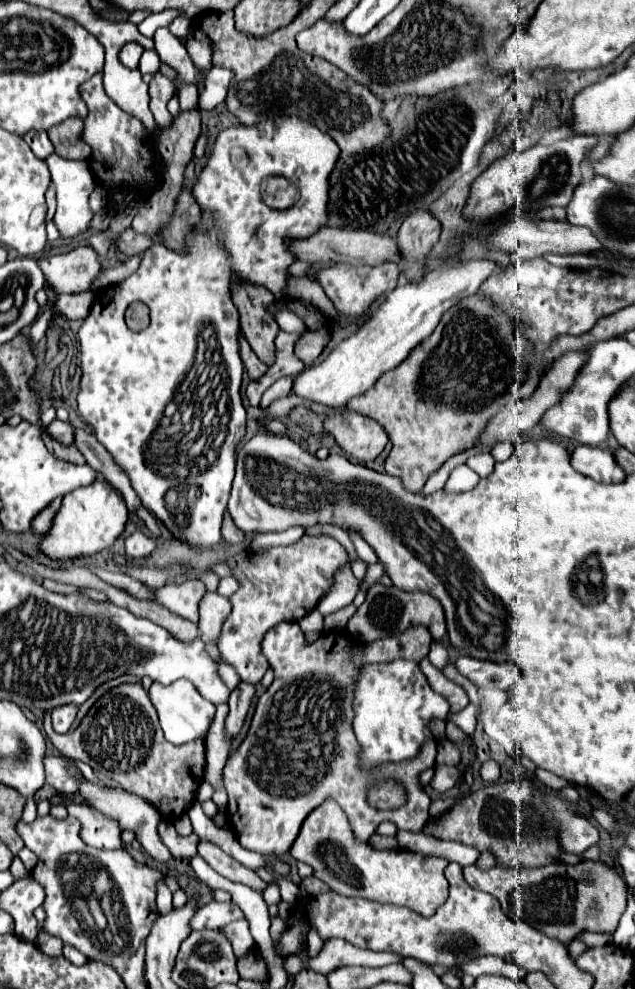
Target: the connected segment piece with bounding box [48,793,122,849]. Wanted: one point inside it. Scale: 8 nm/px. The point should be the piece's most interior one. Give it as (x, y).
(100, 832)

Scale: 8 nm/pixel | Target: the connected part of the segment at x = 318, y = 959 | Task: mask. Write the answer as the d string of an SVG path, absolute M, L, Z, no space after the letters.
M328 939L324 941L320 953L306 962L307 967L312 967L318 973L332 973L338 967L346 965L366 965L366 967L384 967L390 963L398 963L400 955L386 953L386 951L370 951L350 945L344 939Z

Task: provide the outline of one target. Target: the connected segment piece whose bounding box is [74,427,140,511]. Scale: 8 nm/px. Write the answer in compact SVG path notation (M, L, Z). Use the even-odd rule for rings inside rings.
M76 427L74 429L74 445L86 457L86 463L96 467L96 471L100 471L108 479L108 483L122 493L122 497L126 499L126 505L130 507L130 511L134 511L134 507L140 505L138 495L132 493L128 477L124 475L124 471L120 471L120 467L116 467L116 463L112 463L112 457L104 449L104 445L98 443L94 433L88 433L88 431Z

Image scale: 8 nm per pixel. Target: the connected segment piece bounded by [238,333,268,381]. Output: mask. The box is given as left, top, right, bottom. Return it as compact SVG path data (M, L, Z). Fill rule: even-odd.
M242 333L238 335L238 339L240 339L240 357L242 357L242 363L244 363L244 367L246 367L248 375L250 375L250 379L254 381L254 379L258 379L260 375L264 375L264 371L266 371L268 367L260 363L260 359L256 357L256 353L252 351L252 347L248 345L248 341L244 339Z

